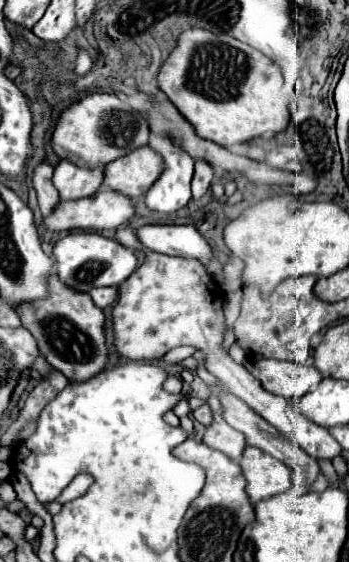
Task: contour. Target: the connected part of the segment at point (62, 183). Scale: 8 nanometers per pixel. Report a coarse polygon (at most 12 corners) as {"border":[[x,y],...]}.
{"border":[[54,167],[52,183],[60,199],[84,199],[102,185],[102,169]]}

